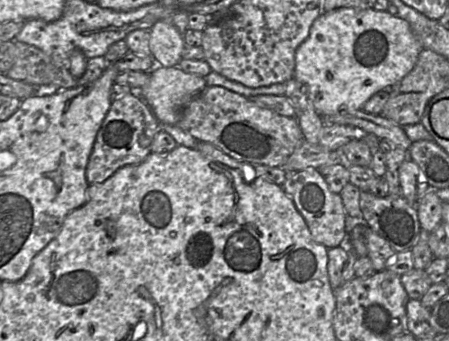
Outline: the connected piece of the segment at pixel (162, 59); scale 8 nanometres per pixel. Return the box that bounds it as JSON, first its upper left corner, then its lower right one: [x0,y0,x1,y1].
[150,19,185,66]

